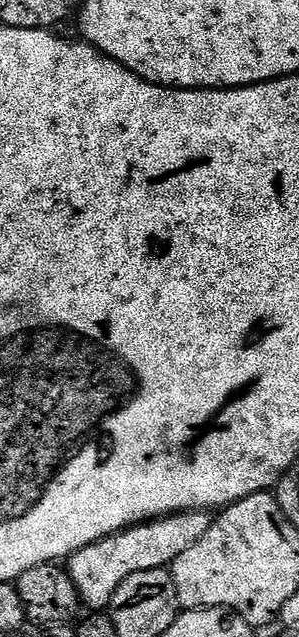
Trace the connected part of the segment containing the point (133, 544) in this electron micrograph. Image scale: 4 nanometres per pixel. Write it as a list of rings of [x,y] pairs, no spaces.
[[[163,516],[133,528],[125,528],[115,536],[104,538],[92,546],[86,546],[75,556],[69,557],[68,571],[72,582],[78,587],[81,603],[90,610],[109,609],[114,592],[132,574],[157,568],[169,569],[172,559],[172,516]]]

